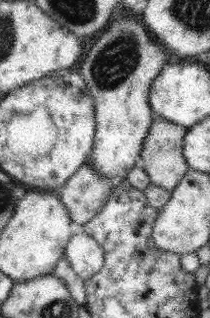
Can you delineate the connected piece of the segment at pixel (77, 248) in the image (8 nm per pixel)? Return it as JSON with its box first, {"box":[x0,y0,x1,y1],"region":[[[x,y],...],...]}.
{"box":[64,232,104,279],"region":[[[85,232],[72,233],[64,249],[64,257],[75,273],[83,279],[101,271],[104,264],[103,248]]]}

